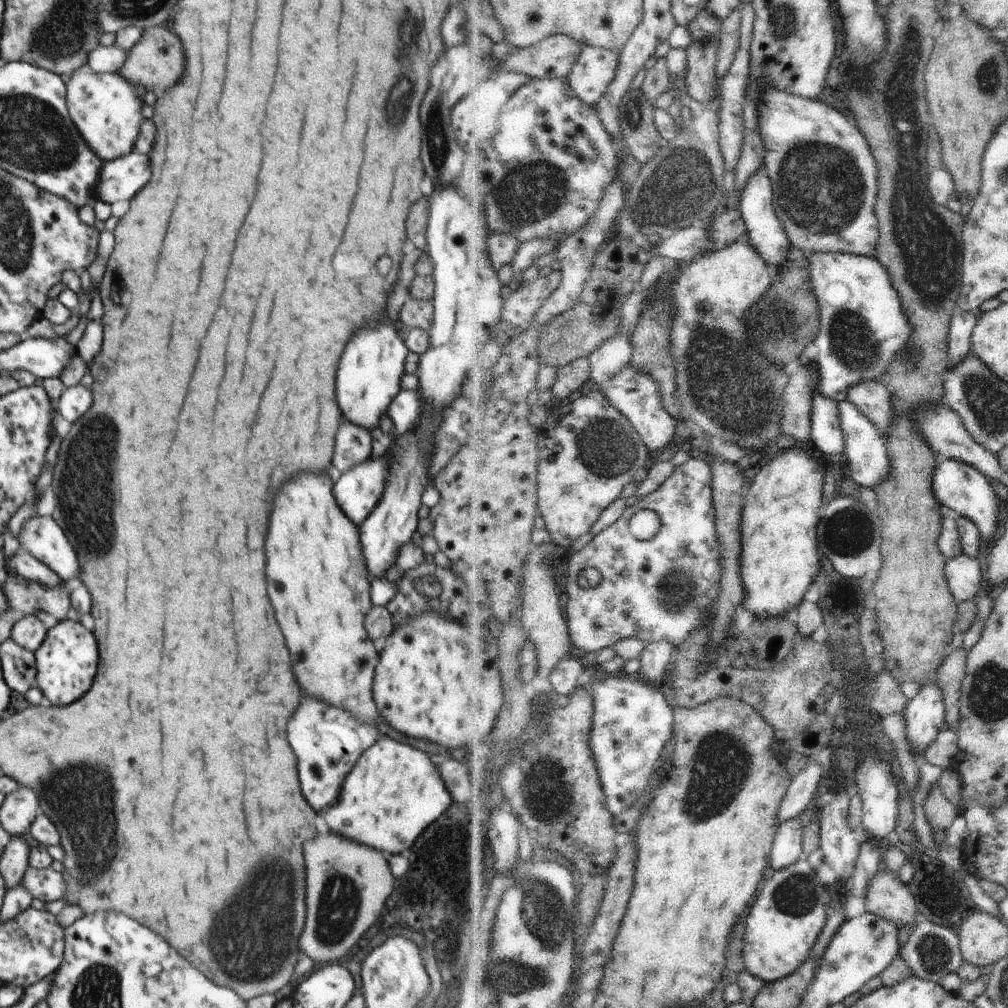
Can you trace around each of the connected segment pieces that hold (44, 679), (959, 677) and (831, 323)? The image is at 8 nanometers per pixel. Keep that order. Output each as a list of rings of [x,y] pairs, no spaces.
[[[75,617],[60,619],[60,622],[47,632],[46,639],[34,654],[37,688],[52,704],[66,706],[86,694],[96,674],[98,648],[92,632],[88,632]]]
[[[963,648],[950,651],[946,663],[936,673],[936,682],[943,690],[946,702],[946,724],[957,731],[959,728],[959,701],[965,678],[968,651]]]
[[[818,252],[812,258],[808,258],[811,260],[813,284],[822,314],[820,337],[814,342],[818,349],[820,348],[817,363],[821,365],[821,394],[825,398],[836,400],[839,404],[848,399],[849,391],[854,386],[886,374],[890,364],[894,362],[894,356],[902,354],[908,348],[908,342],[911,342],[914,333],[913,325],[904,314],[900,294],[892,284],[888,268],[872,256],[876,255]]]

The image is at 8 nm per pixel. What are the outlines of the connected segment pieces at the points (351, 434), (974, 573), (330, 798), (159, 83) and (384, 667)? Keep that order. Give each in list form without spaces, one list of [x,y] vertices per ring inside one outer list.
[[[342,422],[342,426],[336,432],[332,464],[340,472],[346,472],[352,466],[364,462],[372,455],[372,439],[370,430],[356,426],[352,422]]]
[[[963,553],[948,559],[945,576],[950,593],[959,604],[972,601],[982,593],[982,570],[978,559]]]
[[[304,696],[286,726],[288,742],[298,758],[300,788],[308,804],[320,812],[338,801],[344,780],[357,764],[358,758],[382,738],[374,723],[363,723],[345,709]]]
[[[163,26],[147,29],[143,32],[141,40],[128,52],[125,66],[118,72],[132,86],[142,84],[148,91],[168,90],[178,82],[178,78],[184,72],[184,50],[178,40],[170,30]]]
[[[424,611],[414,617],[408,617],[405,623],[401,623],[394,628],[390,638],[388,638],[388,645],[380,653],[380,662],[378,662],[373,679],[373,700],[377,705],[378,711],[381,712],[380,714],[383,714],[390,726],[412,738],[424,738],[424,740],[438,742],[438,744],[448,746],[448,748],[466,746],[468,742],[482,744],[490,734],[493,735],[501,713],[505,708],[505,680],[502,678],[501,673],[501,651],[497,628],[498,626],[465,625],[457,619],[443,615],[440,611]]]

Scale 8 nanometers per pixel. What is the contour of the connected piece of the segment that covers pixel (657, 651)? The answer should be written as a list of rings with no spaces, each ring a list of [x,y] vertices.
[[[669,641],[650,643],[642,659],[641,676],[649,683],[662,685],[662,676],[668,673],[668,666],[678,648]]]

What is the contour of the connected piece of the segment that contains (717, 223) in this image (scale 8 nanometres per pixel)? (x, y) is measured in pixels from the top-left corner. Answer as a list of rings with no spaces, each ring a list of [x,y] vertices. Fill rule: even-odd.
[[[723,208],[709,227],[716,251],[734,245],[740,236],[749,232],[748,224],[741,209],[732,211]]]

